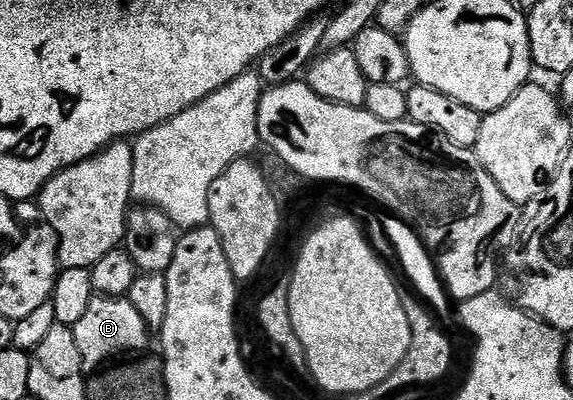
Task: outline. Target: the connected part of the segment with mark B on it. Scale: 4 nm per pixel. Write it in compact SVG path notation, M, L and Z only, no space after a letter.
M94 295L91 306L87 306L87 311L83 313L83 318L79 318L79 322L75 322L71 327L75 334L75 346L79 346L81 364L87 370L100 369L102 366L124 357L121 356L124 352L133 352L129 354L144 353L148 349L145 347L148 346L149 336L151 336L151 330L143 322L143 317L139 315L139 310L135 310L135 306L131 306L131 302L124 296Z

